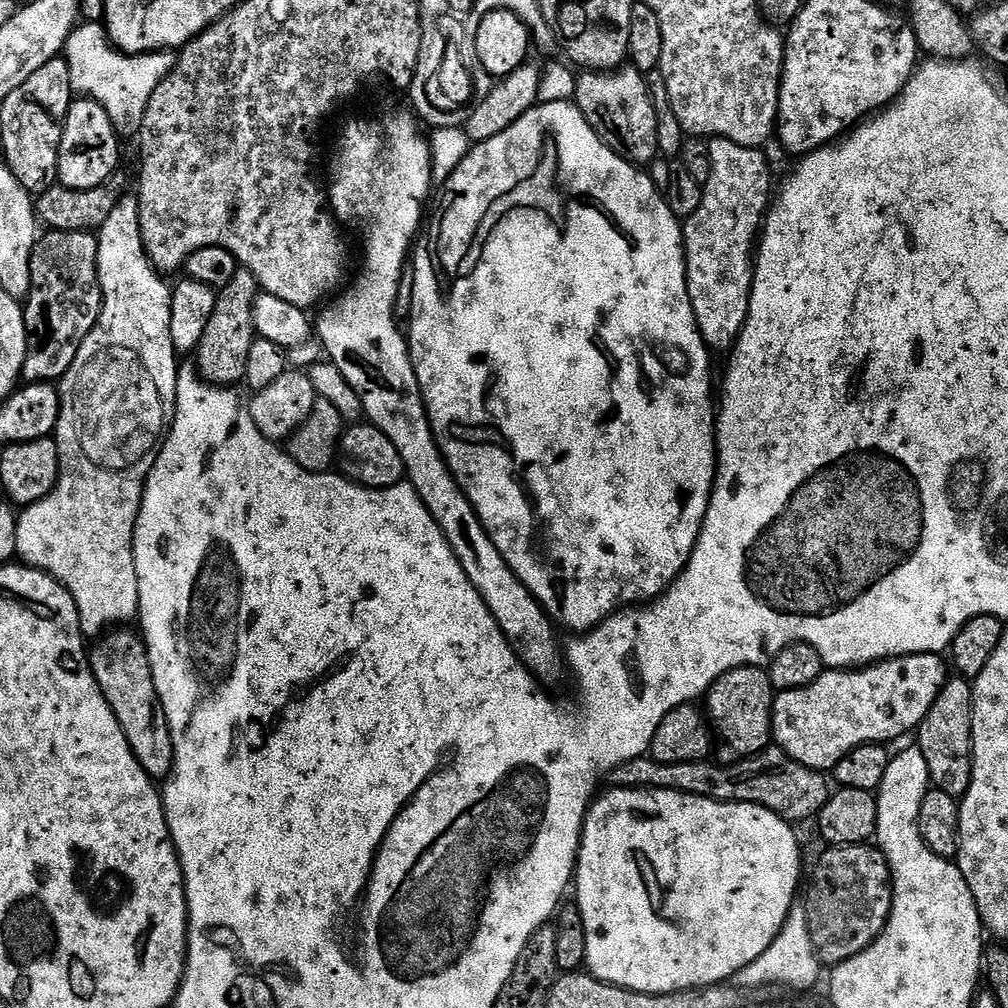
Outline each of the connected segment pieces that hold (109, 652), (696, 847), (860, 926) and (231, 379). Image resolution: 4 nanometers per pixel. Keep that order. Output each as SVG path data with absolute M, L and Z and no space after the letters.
M128 630L109 631L95 641L96 649L93 647L90 652L92 673L110 710L114 710L142 770L146 770L146 774L152 777L153 781L164 782L171 777L176 766L172 731L168 725L166 710L154 686L148 647L135 631L124 631Z
M613 788L607 789L608 796L600 796L587 809L582 825L580 836L580 861L576 864L576 900L575 907L580 910L580 917L584 923L584 933L586 934L586 968L591 975L595 976L604 984L613 984L615 988L628 988L632 992L645 992L647 996L661 996L671 992L681 992L691 988L705 988L711 984L722 984L731 981L737 972L750 966L758 957L763 955L776 936L783 930L787 921L788 911L791 910L791 904L798 897L796 887L800 884L800 844L796 841L796 832L789 821L782 819L779 812L771 812L769 808L763 808L757 804L737 804L727 800L711 800L705 796L691 796L685 792L675 792L674 790L662 790L661 788Z
M846 844L824 851L806 893L808 926L816 955L825 965L835 966L866 950L882 934L892 909L892 871L876 846Z
M238 270L225 288L219 289L214 314L206 322L206 330L194 353L194 363L200 378L207 384L217 386L236 386L247 374L247 358L250 348L258 335L255 328L253 304L258 295L258 285L254 274L247 270Z

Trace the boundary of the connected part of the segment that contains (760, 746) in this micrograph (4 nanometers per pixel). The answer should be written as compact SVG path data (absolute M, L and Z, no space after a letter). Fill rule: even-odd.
M749 666L747 668L731 668L724 676L719 676L713 682L706 693L708 708L706 715L710 721L710 727L718 741L718 748L725 752L732 762L739 762L754 756L759 756L765 748L769 747L772 740L772 701L774 689L767 671L760 666Z

